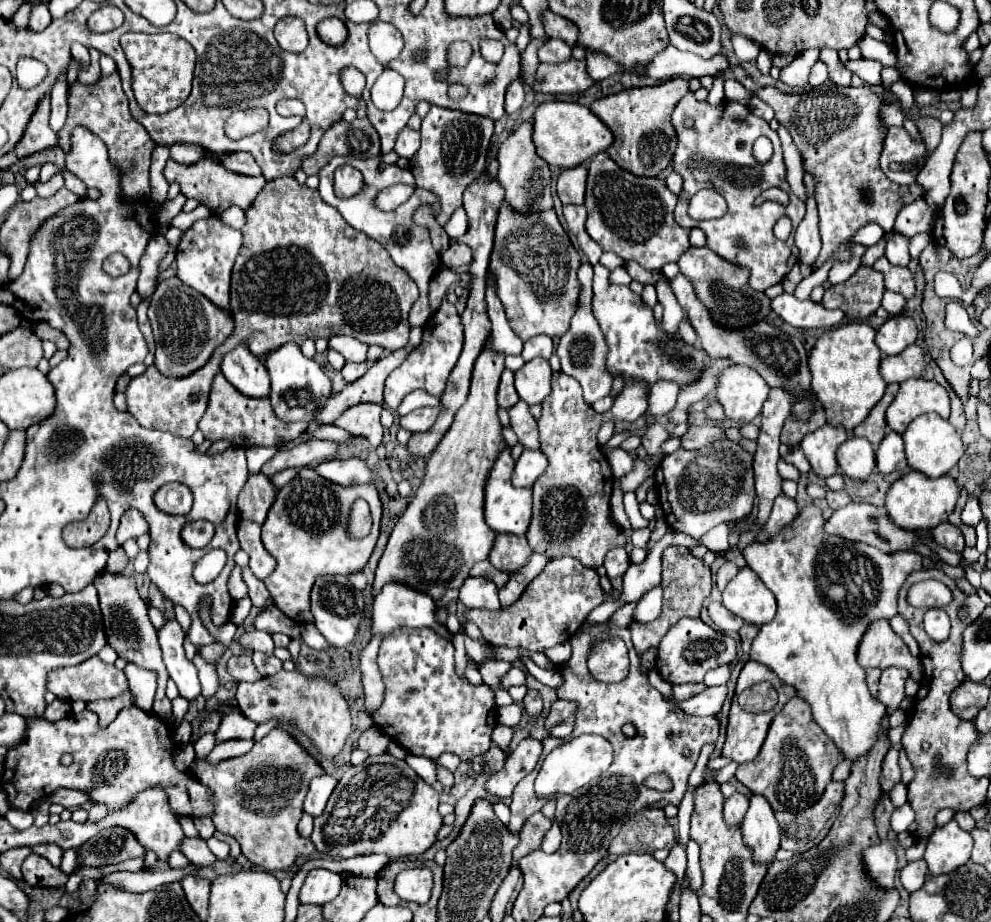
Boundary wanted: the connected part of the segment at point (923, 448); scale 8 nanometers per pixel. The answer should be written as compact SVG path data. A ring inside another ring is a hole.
M938 414L918 416L914 422L910 422L910 426L908 426L908 430L904 432L902 438L904 438L904 444L906 444L908 466L926 474L926 476L930 476L930 478L944 476L950 468L954 468L958 464L958 460L964 454L962 438L952 428L952 424L944 418L938 418Z

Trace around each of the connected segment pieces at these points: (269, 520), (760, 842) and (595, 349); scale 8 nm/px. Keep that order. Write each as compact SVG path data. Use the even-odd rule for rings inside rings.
M302 468L298 474L276 494L274 506L262 524L262 544L276 558L276 570L264 578L264 584L274 604L294 622L312 622L310 614L310 590L318 576L348 576L360 572L378 540L382 518L382 504L378 490L366 486L338 486L326 482L312 468ZM356 498L364 498L372 512L372 530L364 540L348 540L346 526L350 518L350 506Z
M762 796L750 798L750 808L740 826L746 846L752 850L754 862L770 864L780 850L780 828L774 818L774 810Z
M584 262L584 264L578 268L578 280L580 280L580 284L582 284L580 308L578 308L578 312L576 312L574 318L572 318L570 330L560 338L556 354L558 354L558 358L560 358L562 372L568 374L568 376L572 376L572 378L576 378L578 382L584 382L584 380L592 378L594 370L598 372L600 378L604 376L604 386L602 386L600 390L606 388L606 394L608 394L610 388L612 388L612 376L604 370L604 350L606 350L606 342L604 342L604 336L602 336L602 332L600 332L600 328L598 328L598 322L596 322L594 316L592 316L592 308L590 308L590 306L592 306L592 264ZM596 358L598 358L598 366L594 368L594 360L596 360Z

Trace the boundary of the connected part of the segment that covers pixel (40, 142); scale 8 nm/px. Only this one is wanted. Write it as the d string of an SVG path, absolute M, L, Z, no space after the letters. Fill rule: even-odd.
M50 96L44 98L38 104L38 110L32 116L32 120L30 120L30 124L28 124L22 140L14 148L14 152L16 152L18 158L26 158L30 154L42 152L46 148L58 146L58 134L50 128L48 120L50 120Z

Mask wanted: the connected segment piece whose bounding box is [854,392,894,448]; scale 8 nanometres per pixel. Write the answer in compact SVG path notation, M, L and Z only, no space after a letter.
M886 392L884 398L878 402L878 406L874 406L874 410L870 412L870 418L866 418L866 422L862 422L858 428L854 428L854 436L864 436L872 442L874 448L878 448L878 444L882 442L882 438L888 432L888 424L886 424L886 408L892 404L894 394Z

